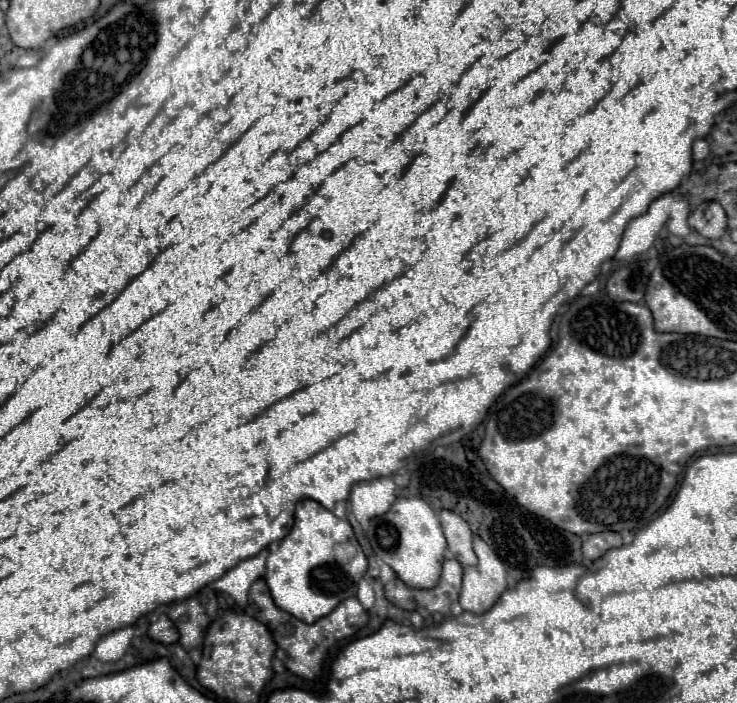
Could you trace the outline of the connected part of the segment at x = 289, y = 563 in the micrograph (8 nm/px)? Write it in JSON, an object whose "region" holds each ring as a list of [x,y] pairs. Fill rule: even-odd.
{"region":[[[302,500],[296,506],[290,534],[268,554],[266,584],[278,608],[310,624],[330,614],[344,598],[356,596],[358,582],[366,568],[368,560],[352,526],[346,520],[336,518],[318,502]]]}

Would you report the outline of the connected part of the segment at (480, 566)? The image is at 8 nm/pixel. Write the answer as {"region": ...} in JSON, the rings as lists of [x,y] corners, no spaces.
{"region":[[[476,534],[474,552],[478,556],[478,564],[464,568],[460,606],[468,612],[484,612],[484,606],[492,606],[494,600],[512,586],[506,582],[504,564],[498,560],[494,549]]]}

